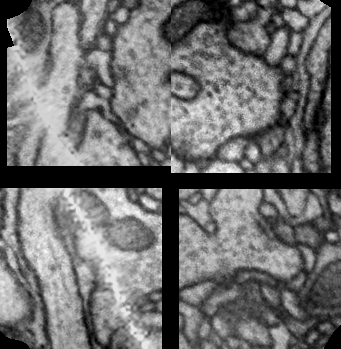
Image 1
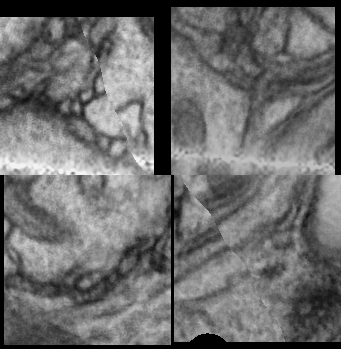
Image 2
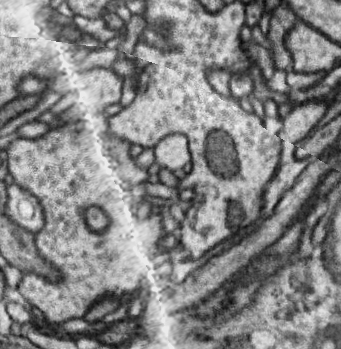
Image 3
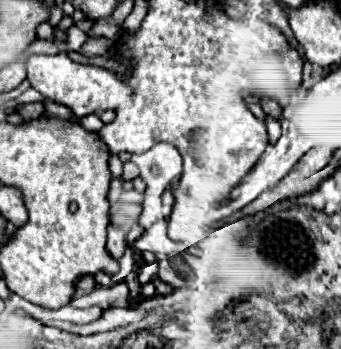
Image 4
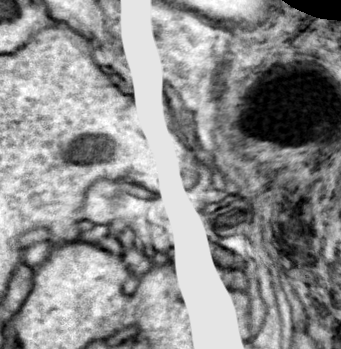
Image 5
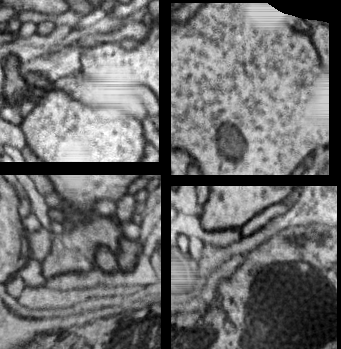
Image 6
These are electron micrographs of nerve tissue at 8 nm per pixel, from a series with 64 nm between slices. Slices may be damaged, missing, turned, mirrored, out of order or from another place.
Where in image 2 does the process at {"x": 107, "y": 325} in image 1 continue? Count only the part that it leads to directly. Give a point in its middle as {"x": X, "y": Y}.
{"x": 276, "y": 111}

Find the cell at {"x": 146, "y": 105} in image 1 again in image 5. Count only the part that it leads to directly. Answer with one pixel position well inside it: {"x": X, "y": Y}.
{"x": 75, "y": 302}

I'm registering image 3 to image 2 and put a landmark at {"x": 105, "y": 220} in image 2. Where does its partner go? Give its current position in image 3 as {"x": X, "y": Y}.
{"x": 114, "y": 262}

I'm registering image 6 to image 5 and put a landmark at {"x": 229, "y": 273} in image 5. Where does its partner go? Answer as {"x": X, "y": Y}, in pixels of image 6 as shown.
{"x": 112, "y": 267}

